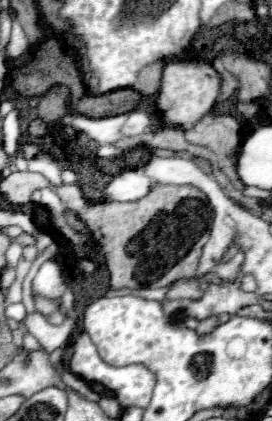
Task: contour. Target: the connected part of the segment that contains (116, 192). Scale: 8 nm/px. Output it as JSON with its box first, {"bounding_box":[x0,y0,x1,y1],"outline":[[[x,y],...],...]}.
{"bounding_box":[106,170,154,202],"outline":[[[124,170],[120,176],[114,176],[106,186],[106,200],[110,202],[124,202],[124,200],[138,200],[146,196],[146,192],[154,186],[148,176],[140,174],[138,170]]]}

